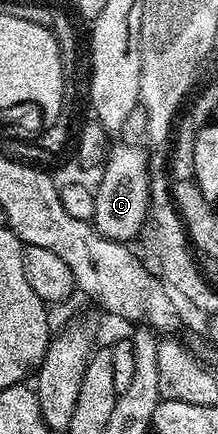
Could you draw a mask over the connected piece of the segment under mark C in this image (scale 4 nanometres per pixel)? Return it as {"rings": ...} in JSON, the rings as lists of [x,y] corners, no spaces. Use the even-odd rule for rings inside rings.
{"rings":[[[136,143],[113,144],[108,150],[108,156],[99,170],[100,186],[95,186],[96,202],[94,203],[94,215],[91,224],[95,225],[101,237],[108,237],[111,241],[131,242],[131,237],[136,237],[145,228],[149,219],[149,180],[148,157],[140,150],[141,146]]]}

